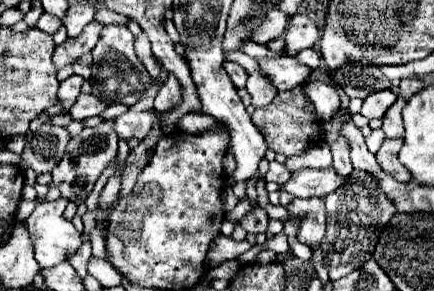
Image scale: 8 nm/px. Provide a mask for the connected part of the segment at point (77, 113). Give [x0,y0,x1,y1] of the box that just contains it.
[70,93,108,119]

